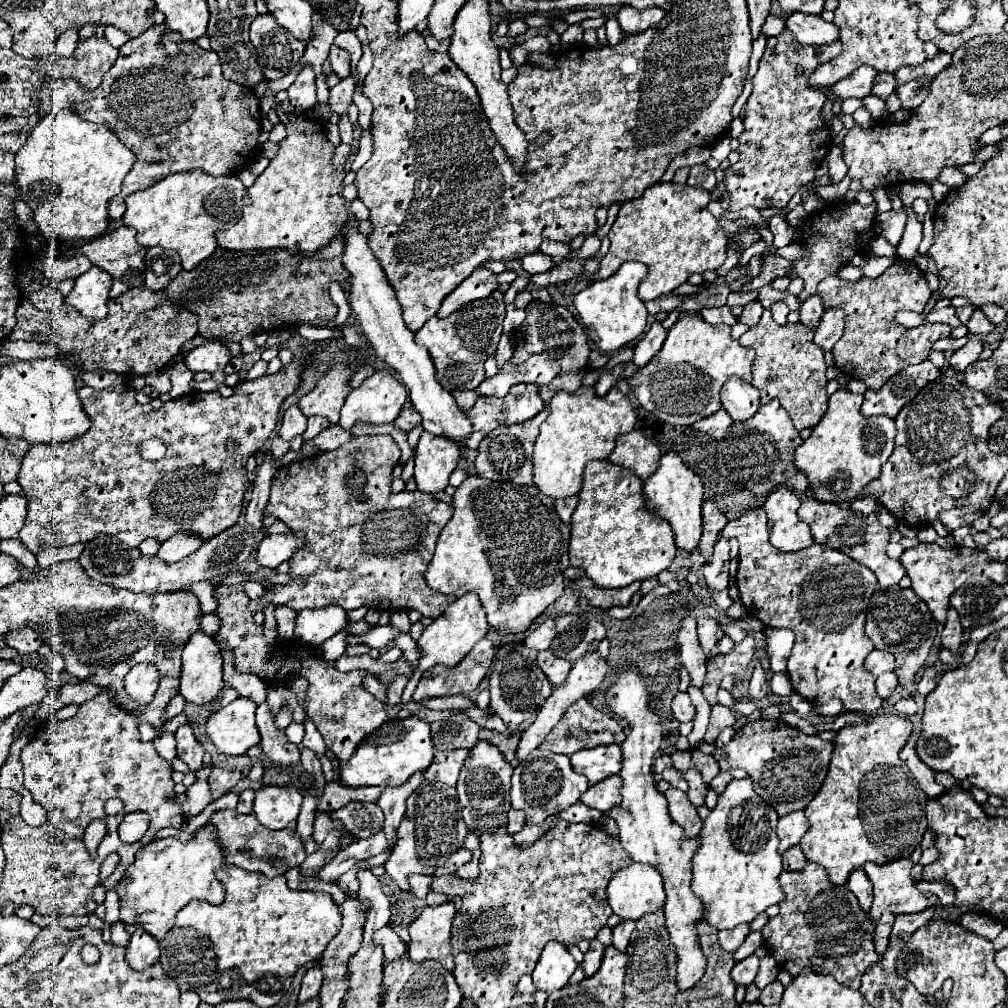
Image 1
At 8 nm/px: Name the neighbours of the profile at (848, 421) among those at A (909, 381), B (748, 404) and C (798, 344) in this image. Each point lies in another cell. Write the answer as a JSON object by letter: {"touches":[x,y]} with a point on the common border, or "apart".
{"A":{"touches":[872,416]},"B":"apart","C":{"touches":[824,414]}}

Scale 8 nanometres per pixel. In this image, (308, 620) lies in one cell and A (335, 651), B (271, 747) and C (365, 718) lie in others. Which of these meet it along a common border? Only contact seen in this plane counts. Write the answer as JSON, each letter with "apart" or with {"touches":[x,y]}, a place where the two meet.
{"A":{"touches":[329,638]},"B":"apart","C":{"touches":[306,644]}}

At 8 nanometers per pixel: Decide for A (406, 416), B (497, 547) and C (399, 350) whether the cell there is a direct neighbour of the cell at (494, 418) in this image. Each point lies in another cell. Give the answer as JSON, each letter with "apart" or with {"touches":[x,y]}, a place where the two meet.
{"A":"apart","B":"apart","C":{"touches":[470,433]}}

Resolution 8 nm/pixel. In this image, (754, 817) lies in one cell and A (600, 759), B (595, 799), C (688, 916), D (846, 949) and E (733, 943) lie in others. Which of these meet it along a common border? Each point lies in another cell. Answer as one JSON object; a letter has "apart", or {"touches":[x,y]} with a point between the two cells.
{"A":"apart","B":"apart","C":{"touches":[691,879]},"D":{"touches":[781,888]},"E":{"touches":[734,926]}}

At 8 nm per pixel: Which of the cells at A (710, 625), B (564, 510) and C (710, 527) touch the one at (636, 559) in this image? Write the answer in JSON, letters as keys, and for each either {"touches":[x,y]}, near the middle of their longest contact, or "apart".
{"A":"apart","B":{"touches":[575,509]},"C":"apart"}

